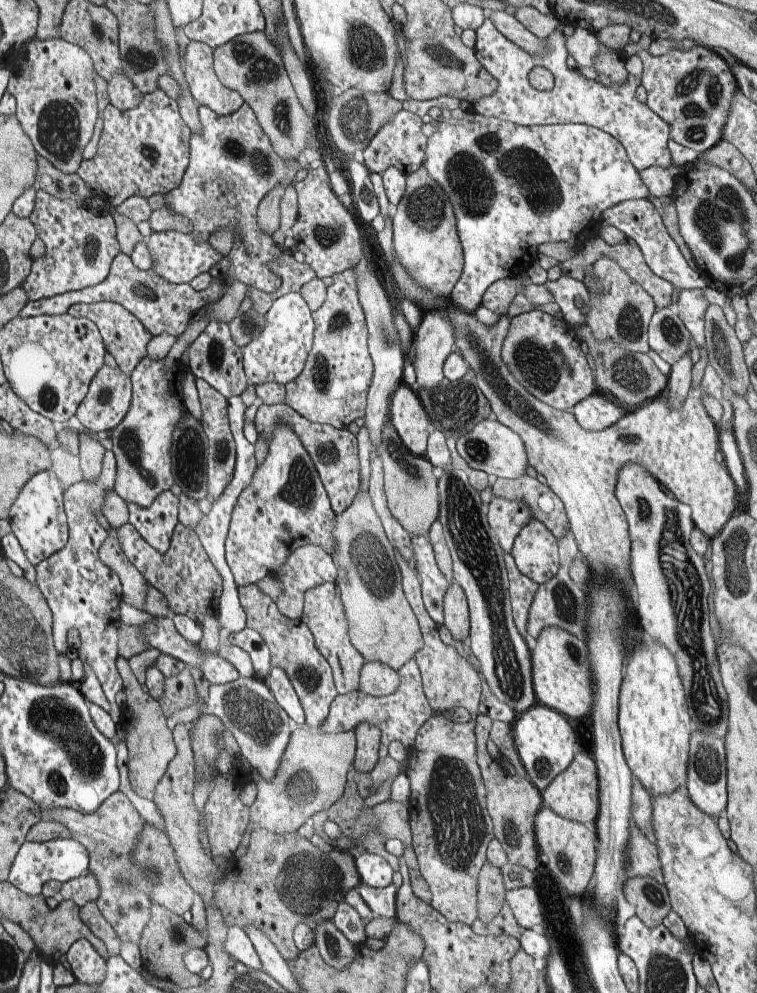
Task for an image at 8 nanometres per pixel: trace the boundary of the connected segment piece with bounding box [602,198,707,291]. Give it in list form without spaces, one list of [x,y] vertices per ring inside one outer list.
[[[649,198],[634,199],[622,202],[614,208],[610,208],[602,216],[602,226],[621,228],[628,239],[634,240],[640,248],[648,268],[656,276],[670,282],[678,290],[703,290],[707,285],[696,270],[692,270],[686,258],[682,256],[678,245],[663,224],[663,220],[658,214],[658,210]]]

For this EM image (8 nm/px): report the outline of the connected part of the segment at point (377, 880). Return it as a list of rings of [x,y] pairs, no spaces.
[[[362,854],[355,858],[355,866],[361,883],[367,886],[382,889],[392,884],[394,870],[378,854]]]

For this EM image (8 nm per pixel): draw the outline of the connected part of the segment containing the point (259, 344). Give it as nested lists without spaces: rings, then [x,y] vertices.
[[[300,293],[280,296],[266,312],[264,327],[257,338],[242,347],[243,368],[249,383],[253,385],[276,382],[282,385],[292,382],[302,372],[314,341],[312,311]]]

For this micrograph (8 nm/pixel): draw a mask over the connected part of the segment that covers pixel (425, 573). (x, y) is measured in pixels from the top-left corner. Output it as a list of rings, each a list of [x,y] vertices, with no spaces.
[[[410,536],[412,552],[416,558],[415,569],[420,582],[421,596],[428,615],[443,624],[443,599],[450,582],[438,568],[435,555],[427,536]]]

